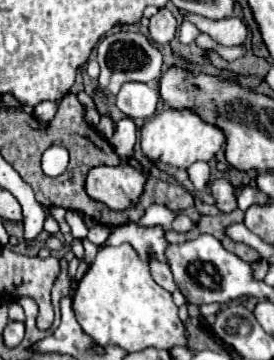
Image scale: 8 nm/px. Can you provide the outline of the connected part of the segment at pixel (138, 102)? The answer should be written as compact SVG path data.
M136 81L124 83L120 93L116 95L116 107L132 119L148 121L150 117L154 117L156 105L158 105L158 91L146 83Z

